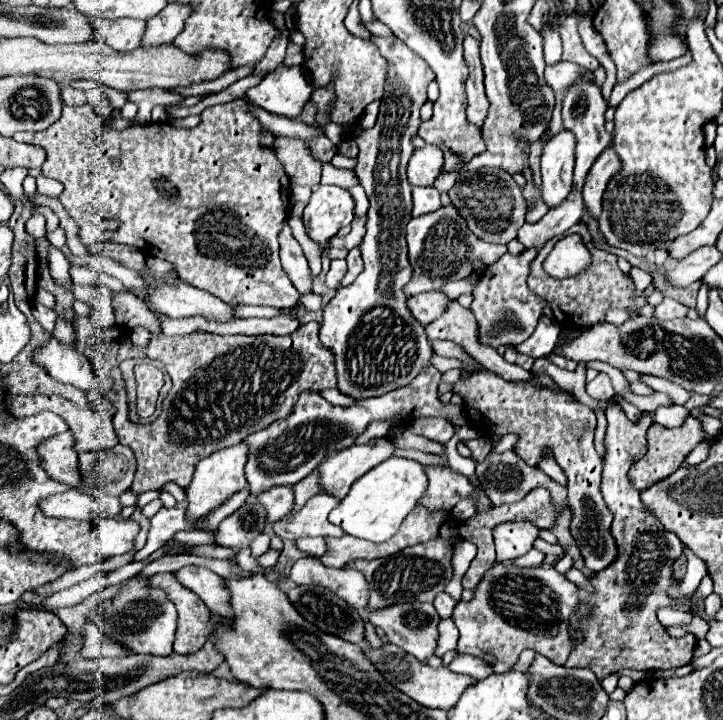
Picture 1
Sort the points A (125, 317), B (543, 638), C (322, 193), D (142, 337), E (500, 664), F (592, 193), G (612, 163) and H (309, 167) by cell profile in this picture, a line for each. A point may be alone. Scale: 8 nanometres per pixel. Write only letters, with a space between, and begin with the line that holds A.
A
B E
C
D
F G
H

